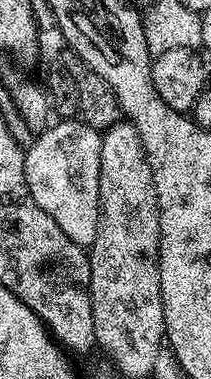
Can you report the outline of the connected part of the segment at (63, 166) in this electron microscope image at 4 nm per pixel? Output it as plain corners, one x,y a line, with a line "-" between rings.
59,119
26,146
24,153
27,154
21,157
25,183
37,207
41,207
73,243
84,247
91,246
97,239
102,142
100,130
82,120

